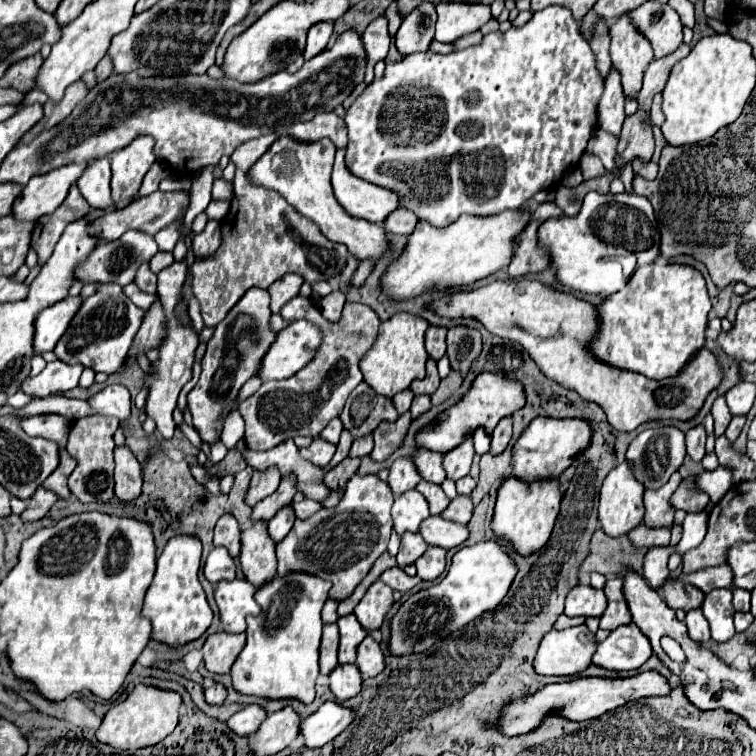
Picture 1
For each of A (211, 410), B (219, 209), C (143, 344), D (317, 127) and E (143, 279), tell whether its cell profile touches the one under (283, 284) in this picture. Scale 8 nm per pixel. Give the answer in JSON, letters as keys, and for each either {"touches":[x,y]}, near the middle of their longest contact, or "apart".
{"A":{"touches":[270,302]},"B":"apart","C":"apart","D":{"touches":[283,276]},"E":"apart"}

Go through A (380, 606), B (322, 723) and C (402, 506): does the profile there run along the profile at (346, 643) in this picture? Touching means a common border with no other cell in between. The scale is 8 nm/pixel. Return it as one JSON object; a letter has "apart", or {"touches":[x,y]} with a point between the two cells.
{"A":{"touches":[360,622]},"B":"apart","C":"apart"}

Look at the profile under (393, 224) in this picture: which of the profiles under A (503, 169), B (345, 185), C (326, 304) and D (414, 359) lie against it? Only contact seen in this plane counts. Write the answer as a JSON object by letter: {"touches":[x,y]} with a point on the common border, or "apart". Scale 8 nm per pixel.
{"A":{"touches":[410,210]},"B":{"touches":[390,214]},"C":"apart","D":"apart"}

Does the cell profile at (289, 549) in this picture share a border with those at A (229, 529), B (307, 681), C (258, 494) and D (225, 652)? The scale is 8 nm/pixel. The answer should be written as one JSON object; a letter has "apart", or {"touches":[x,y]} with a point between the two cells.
{"A":"apart","B":{"touches":[313,574]},"C":"apart","D":"apart"}

